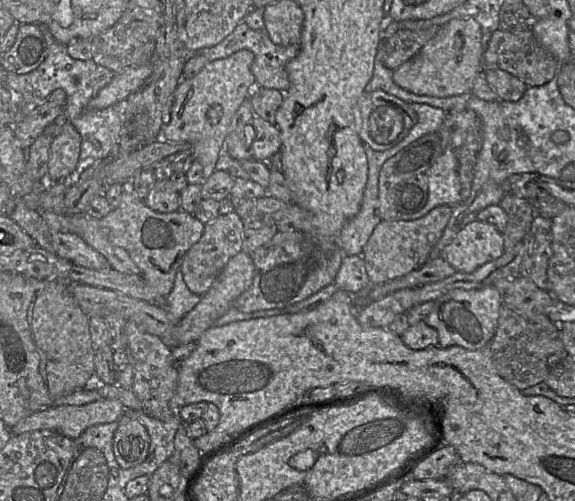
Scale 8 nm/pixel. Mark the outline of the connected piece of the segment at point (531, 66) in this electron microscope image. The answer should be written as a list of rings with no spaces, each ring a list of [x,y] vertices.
[[[497,29],[484,49],[481,61],[481,71],[504,70],[528,87],[540,87],[549,83],[556,75],[557,68],[555,57],[539,44],[530,29],[515,32]]]

